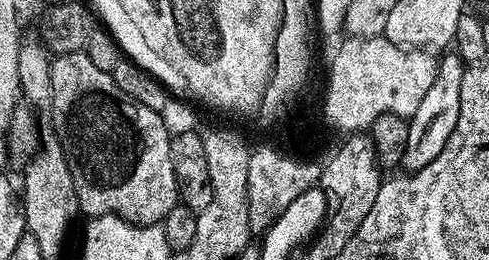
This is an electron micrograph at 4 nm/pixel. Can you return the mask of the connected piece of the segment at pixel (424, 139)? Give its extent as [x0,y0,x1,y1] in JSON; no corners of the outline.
[402,52,467,172]

